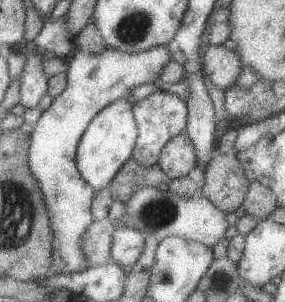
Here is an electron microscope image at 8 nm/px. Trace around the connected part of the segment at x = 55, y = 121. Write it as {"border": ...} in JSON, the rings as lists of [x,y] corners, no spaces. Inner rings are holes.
{"border":[[[170,44],[135,54],[123,52],[113,46],[105,48],[103,54],[91,54],[91,52],[81,50],[69,61],[70,85],[66,93],[54,99],[52,105],[34,124],[33,140],[31,140],[31,166],[46,194],[47,204],[50,207],[51,222],[55,228],[55,266],[59,266],[61,272],[71,274],[71,272],[83,272],[89,269],[89,258],[85,254],[83,244],[85,244],[85,234],[89,232],[96,220],[94,204],[98,191],[91,186],[91,182],[83,176],[79,168],[79,147],[82,145],[83,138],[86,137],[87,130],[90,129],[98,114],[115,101],[133,100],[131,94],[133,88],[150,82],[157,83],[158,80],[163,79],[163,72],[173,62],[175,54],[172,55],[171,51],[175,49],[178,50],[175,44]]]}

